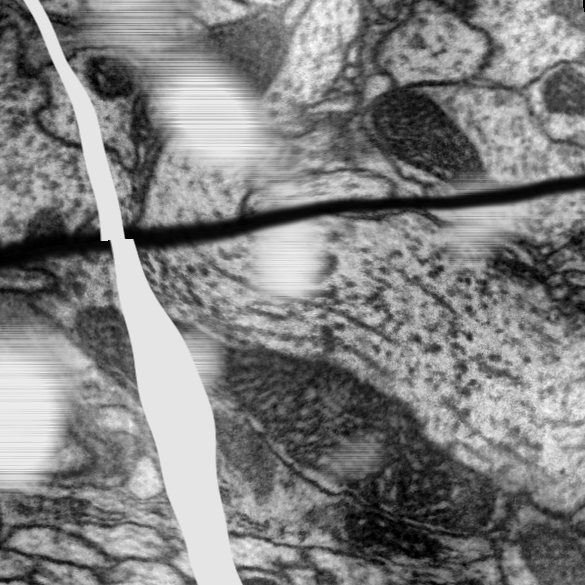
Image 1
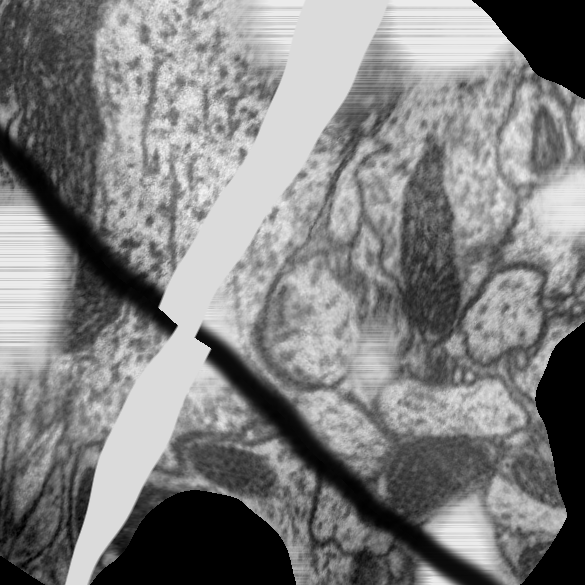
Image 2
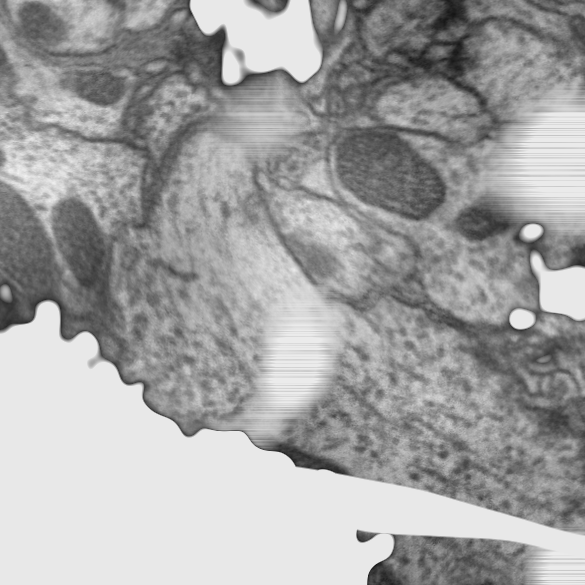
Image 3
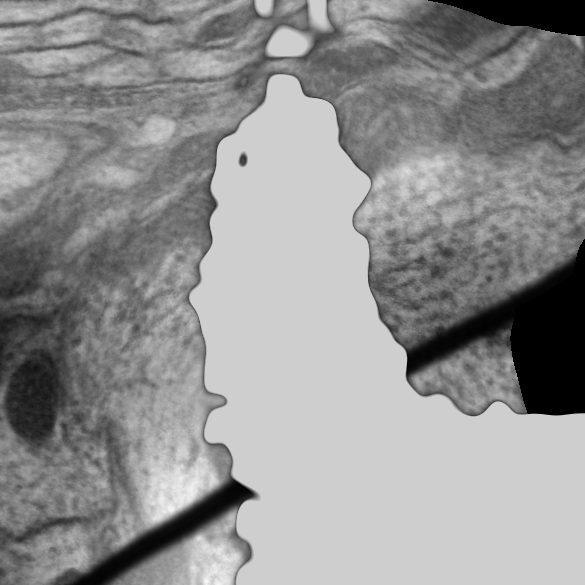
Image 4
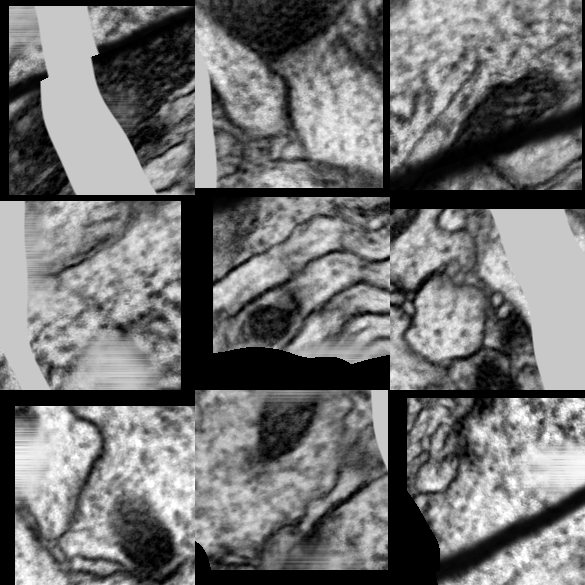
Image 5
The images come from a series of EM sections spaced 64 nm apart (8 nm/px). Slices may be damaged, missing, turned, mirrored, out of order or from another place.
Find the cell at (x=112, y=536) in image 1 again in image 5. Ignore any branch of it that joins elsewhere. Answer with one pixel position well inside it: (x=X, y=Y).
(x=321, y=235)

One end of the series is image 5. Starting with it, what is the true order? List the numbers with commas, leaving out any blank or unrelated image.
5, 2, 1, 4, 3

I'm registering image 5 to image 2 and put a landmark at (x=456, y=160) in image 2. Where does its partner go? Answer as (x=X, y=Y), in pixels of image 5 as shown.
(x=236, y=446)

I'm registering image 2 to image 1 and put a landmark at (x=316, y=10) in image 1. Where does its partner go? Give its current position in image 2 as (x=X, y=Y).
(x=498, y=427)

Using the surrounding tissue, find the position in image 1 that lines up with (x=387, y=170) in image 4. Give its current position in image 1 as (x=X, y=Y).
(x=443, y=451)

